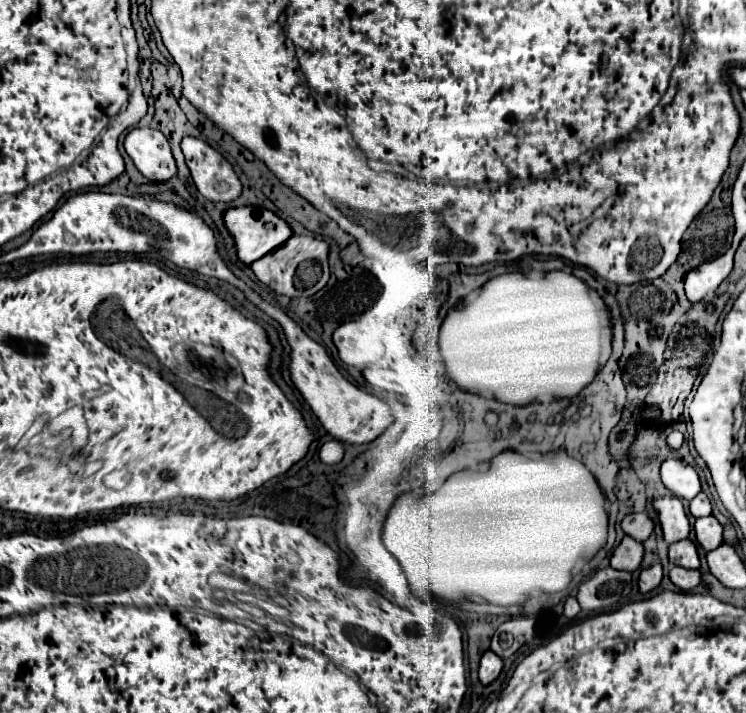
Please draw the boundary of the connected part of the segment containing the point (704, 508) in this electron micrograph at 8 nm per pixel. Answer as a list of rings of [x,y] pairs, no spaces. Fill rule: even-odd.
[[[698,493],[692,501],[690,501],[690,513],[694,517],[708,517],[712,513],[712,505],[708,501],[708,497],[704,493]]]

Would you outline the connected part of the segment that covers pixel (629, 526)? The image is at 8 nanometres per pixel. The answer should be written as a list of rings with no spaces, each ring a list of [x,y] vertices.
[[[630,513],[622,521],[622,529],[636,541],[646,541],[654,533],[654,521],[646,513]]]

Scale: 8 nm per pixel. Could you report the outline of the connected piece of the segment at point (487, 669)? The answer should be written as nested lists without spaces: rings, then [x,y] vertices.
[[[486,651],[486,653],[482,655],[480,671],[478,671],[482,685],[490,685],[492,681],[496,681],[498,675],[500,675],[500,671],[502,671],[502,667],[504,667],[504,661],[502,661],[496,653]]]

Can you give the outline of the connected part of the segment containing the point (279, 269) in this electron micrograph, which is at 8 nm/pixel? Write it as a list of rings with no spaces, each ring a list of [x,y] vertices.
[[[292,235],[286,245],[252,263],[256,277],[280,295],[296,297],[296,269],[306,259],[328,259],[328,243],[308,235]]]

